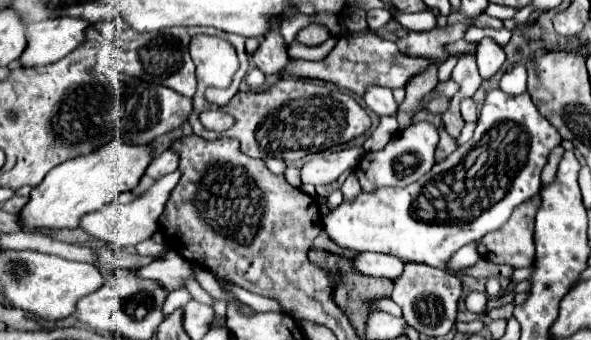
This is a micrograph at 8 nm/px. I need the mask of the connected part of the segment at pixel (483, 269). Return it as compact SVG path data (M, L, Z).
M480 260L478 264L474 264L472 268L468 268L468 270L464 270L468 276L472 276L472 278L490 278L490 276L500 276L500 278L508 278L508 276L512 276L514 274L514 268L510 268L510 266L498 266L498 264L494 264L494 262L490 262L490 260Z

